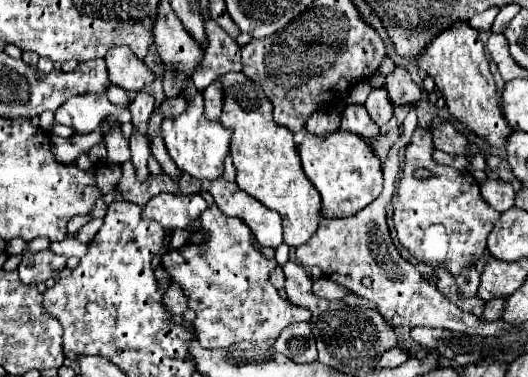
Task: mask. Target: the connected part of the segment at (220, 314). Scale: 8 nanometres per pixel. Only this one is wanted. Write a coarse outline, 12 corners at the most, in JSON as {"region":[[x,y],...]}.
{"region":[[214,204],[204,242],[162,266],[202,348],[272,344],[312,320],[270,282],[278,262]]}

